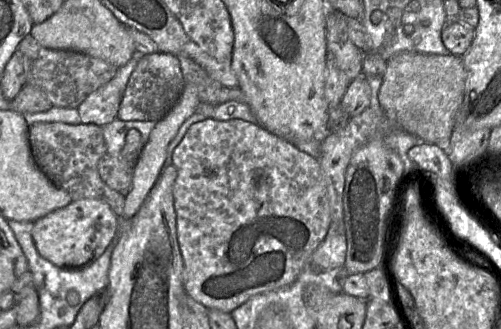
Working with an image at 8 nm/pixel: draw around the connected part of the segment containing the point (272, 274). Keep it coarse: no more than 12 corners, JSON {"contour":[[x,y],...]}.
{"contour":[[205,119],[173,151],[187,295],[297,281],[331,223],[319,161]]}

